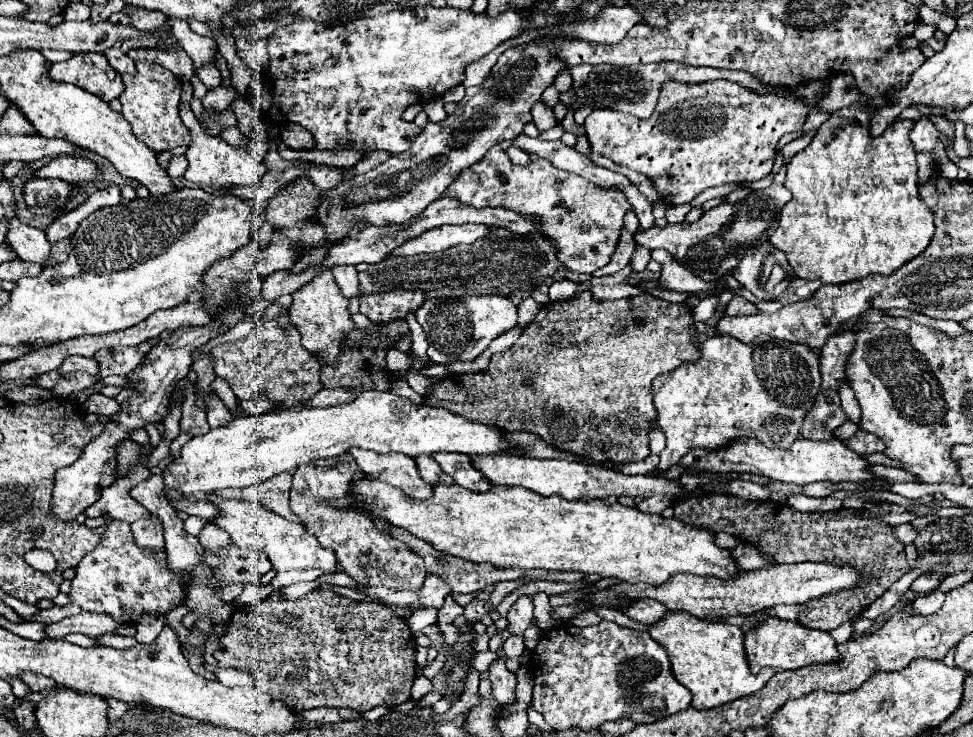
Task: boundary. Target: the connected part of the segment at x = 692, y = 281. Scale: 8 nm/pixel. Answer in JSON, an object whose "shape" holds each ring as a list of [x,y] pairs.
{"shape":[[[665,249],[652,250],[651,257],[662,266],[660,278],[656,282],[656,288],[660,288],[660,290],[676,290],[676,292],[704,292],[706,290],[706,292],[712,292],[716,288],[714,282],[702,282],[692,272],[682,268]]]}

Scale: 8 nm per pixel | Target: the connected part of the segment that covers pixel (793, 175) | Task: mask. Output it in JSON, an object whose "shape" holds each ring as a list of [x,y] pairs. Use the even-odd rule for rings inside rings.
{"shape":[[[864,104],[830,112],[830,118],[816,130],[812,142],[786,164],[784,186],[792,192],[792,200],[782,208],[780,226],[768,242],[786,254],[788,264],[800,278],[842,284],[868,274],[886,276],[924,252],[932,240],[934,218],[918,198],[916,186],[916,158],[910,140],[914,120],[896,120],[880,136],[872,136],[870,118],[872,108]]]}

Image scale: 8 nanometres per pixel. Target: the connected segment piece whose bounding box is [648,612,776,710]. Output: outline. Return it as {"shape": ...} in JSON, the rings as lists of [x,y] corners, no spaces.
{"shape":[[[668,612],[648,626],[648,634],[668,652],[672,672],[676,680],[692,692],[692,706],[696,710],[716,708],[740,696],[754,694],[776,674],[774,668],[762,670],[756,676],[750,674],[744,660],[744,632],[740,626],[722,620],[712,622],[694,618],[688,612]]]}

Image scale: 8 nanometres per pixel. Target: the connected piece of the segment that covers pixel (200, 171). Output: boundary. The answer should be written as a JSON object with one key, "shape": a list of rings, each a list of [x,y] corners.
{"shape":[[[180,104],[180,118],[190,128],[190,134],[192,134],[192,144],[186,150],[186,158],[190,164],[184,174],[186,180],[194,182],[200,188],[230,188],[232,184],[254,184],[260,180],[260,176],[264,176],[264,162],[256,160],[244,148],[230,146],[228,142],[224,142],[218,136],[208,136],[200,128],[200,124],[188,104]]]}

